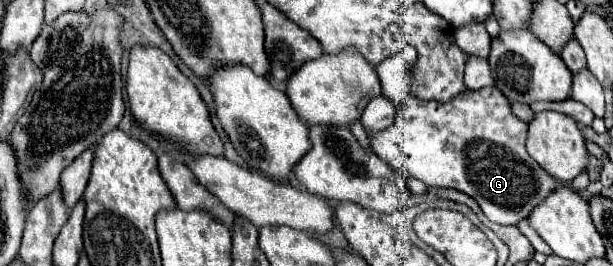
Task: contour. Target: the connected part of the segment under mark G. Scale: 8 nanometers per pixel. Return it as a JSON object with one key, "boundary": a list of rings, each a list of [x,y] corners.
{"boundary":[[[487,86],[469,94],[461,94],[451,102],[405,98],[395,114],[393,124],[377,134],[371,134],[373,152],[383,158],[395,172],[409,174],[421,180],[429,188],[455,188],[481,206],[483,214],[497,224],[517,226],[529,218],[531,210],[539,206],[559,186],[557,178],[551,178],[525,150],[527,124],[511,112],[511,102],[499,92],[497,86]]]}

